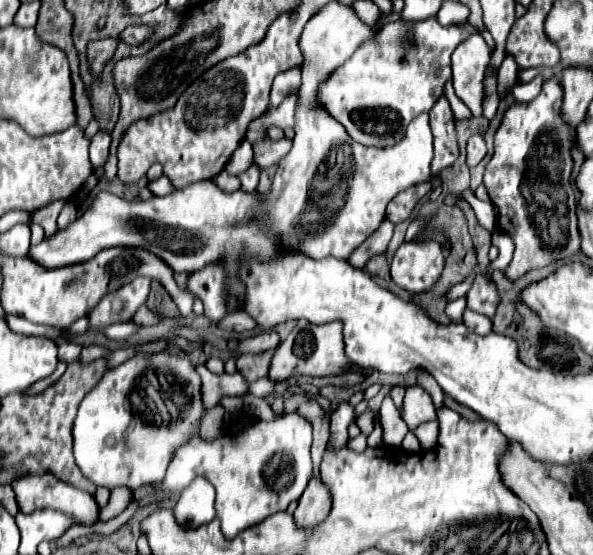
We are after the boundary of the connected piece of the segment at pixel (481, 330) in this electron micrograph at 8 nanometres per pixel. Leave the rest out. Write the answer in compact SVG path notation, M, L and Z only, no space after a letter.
M468 308L462 314L462 322L466 324L468 330L474 330L476 334L490 334L492 332L492 322L486 316L482 316L478 312L472 312Z

